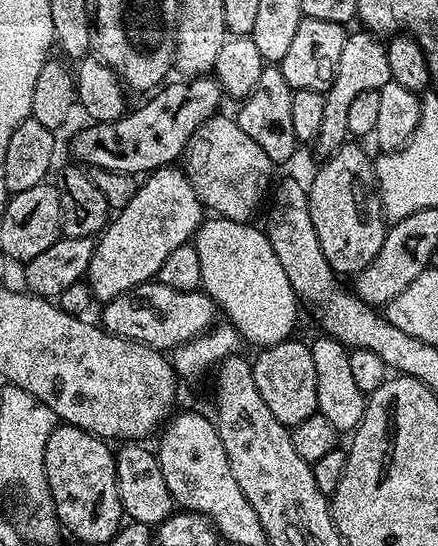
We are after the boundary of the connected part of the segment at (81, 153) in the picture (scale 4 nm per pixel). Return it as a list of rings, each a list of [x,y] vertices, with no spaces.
[[[191,77],[183,82],[187,83],[168,82],[166,85],[160,86],[148,98],[152,99],[144,107],[139,107],[136,111],[128,110],[119,119],[115,119],[111,123],[92,122],[87,125],[91,127],[77,132],[71,139],[71,155],[75,158],[72,160],[76,164],[86,165],[91,169],[100,167],[136,177],[159,170],[160,167],[174,164],[177,161],[175,159],[177,157],[179,159],[188,150],[188,144],[199,127],[220,110],[218,109],[219,102],[224,102],[225,99],[223,88],[215,82],[214,78]]]

